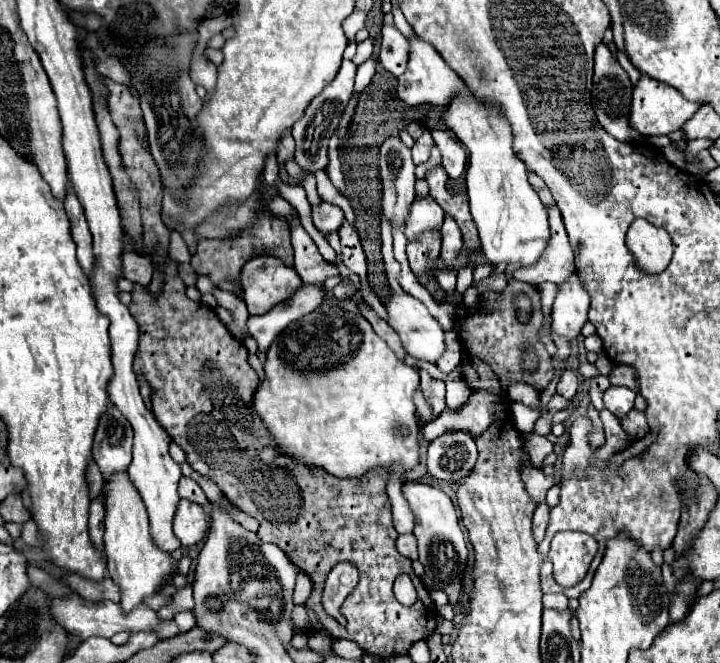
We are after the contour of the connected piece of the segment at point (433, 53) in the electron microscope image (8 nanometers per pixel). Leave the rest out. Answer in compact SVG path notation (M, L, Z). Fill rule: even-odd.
M412 39L410 41L410 63L402 77L398 77L398 95L406 105L422 105L422 103L434 103L434 105L446 105L454 97L464 95L466 83L454 75L454 71L446 65L446 61L438 55L438 51L422 41Z

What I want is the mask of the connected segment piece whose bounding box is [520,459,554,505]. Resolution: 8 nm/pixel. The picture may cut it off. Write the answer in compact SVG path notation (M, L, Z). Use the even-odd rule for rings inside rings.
M530 459L522 461L522 469L520 469L520 475L522 475L522 481L524 481L524 487L526 487L526 493L530 495L530 499L538 505L546 499L546 493L548 489L554 485L552 477L544 475L540 469L536 469L532 465Z

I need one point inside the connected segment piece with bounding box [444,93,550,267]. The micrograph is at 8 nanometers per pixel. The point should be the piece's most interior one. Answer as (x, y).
(513, 224)

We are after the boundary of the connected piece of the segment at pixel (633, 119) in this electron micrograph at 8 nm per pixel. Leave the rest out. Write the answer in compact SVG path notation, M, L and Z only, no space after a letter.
M642 75L640 81L634 85L632 95L632 109L630 109L630 125L642 133L642 135L668 135L676 129L682 129L682 125L692 119L692 115L700 109L700 103L684 99L674 87L664 85L660 81L654 81L652 77Z

